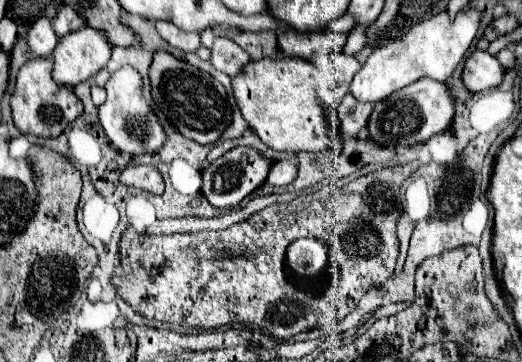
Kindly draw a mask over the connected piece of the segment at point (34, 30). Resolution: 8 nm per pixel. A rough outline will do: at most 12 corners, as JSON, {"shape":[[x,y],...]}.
{"shape":[[38,18],[28,32],[28,46],[38,58],[58,44],[52,22]]}

